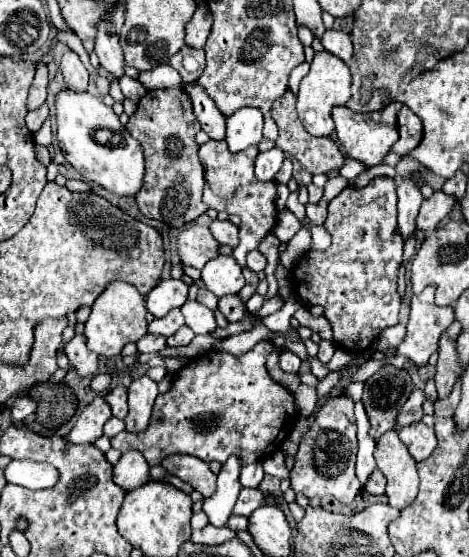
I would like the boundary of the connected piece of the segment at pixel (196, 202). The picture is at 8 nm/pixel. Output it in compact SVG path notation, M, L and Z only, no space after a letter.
M180 87L148 91L138 101L138 109L126 123L126 129L144 149L144 183L134 197L140 213L178 229L206 213L208 207L202 203L204 167L200 165L198 145L194 141L200 123L192 113L192 103L186 91Z

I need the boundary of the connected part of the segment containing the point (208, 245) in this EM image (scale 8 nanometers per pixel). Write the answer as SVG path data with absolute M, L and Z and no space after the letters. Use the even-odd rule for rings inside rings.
M188 225L178 233L178 255L184 265L202 269L206 261L218 257L220 243L208 233L208 227Z

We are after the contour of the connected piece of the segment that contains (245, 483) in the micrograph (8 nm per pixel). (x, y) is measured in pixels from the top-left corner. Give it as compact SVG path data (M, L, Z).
M250 463L240 469L240 485L242 487L258 487L262 477L264 477L264 471L262 471L260 463Z

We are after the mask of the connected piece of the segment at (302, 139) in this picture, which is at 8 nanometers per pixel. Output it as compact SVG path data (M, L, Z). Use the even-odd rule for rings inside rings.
M286 91L286 95L280 97L280 101L276 101L276 105L272 107L272 119L276 121L278 131L280 131L280 133L278 133L278 139L276 139L276 147L282 149L288 157L296 159L296 161L298 161L304 169L308 169L312 175L314 175L314 173L328 173L328 171L340 169L340 167L344 165L344 157L342 157L338 145L336 145L330 137L312 137L312 135L304 129L302 121L298 119L294 105L296 105L296 97L292 95L292 91Z

